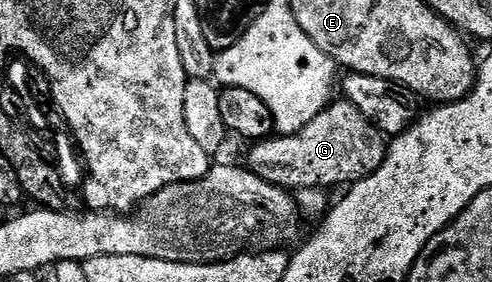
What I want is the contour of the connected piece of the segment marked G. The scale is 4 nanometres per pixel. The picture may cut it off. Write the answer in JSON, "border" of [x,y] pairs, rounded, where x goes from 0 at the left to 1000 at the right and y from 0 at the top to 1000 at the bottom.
{"border":[[[703,355],[675,358],[620,454],[602,475],[553,482],[526,496],[502,546],[500,585],[547,652],[585,681],[644,674],[665,660],[711,663],[742,638],[787,564],[789,493],[717,369]]]}

